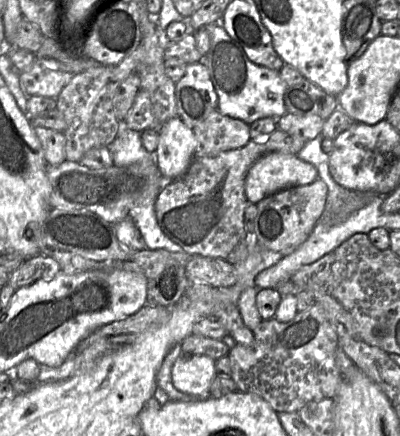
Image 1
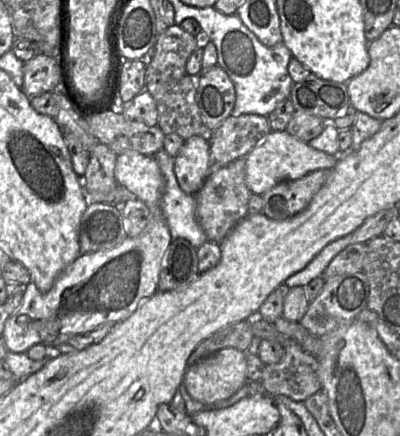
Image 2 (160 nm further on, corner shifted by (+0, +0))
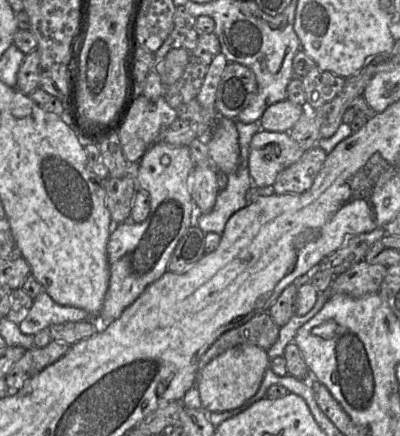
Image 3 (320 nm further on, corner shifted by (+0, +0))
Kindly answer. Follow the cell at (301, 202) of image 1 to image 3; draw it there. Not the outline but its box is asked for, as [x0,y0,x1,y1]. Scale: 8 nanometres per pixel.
[273,146,327,194]

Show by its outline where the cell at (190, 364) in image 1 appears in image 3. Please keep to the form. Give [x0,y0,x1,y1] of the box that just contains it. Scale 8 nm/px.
[195,344,270,412]

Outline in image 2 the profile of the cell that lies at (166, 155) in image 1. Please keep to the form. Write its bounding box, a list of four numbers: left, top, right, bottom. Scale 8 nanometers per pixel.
[174,136,209,195]

